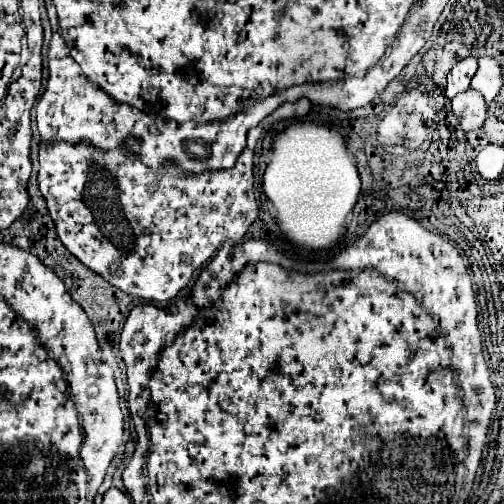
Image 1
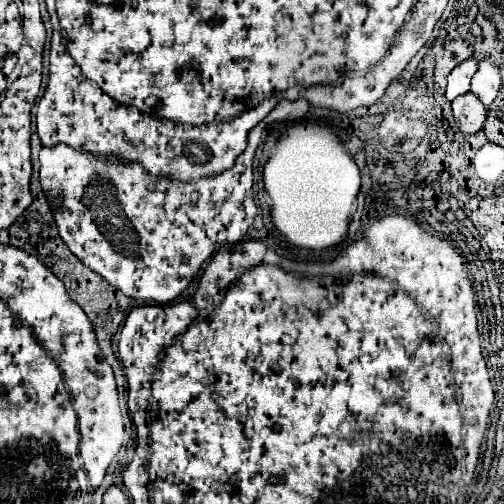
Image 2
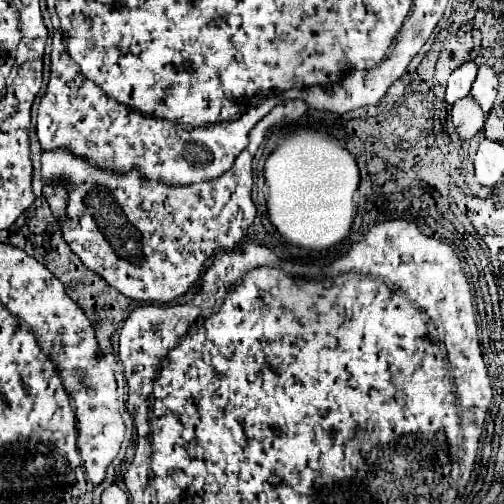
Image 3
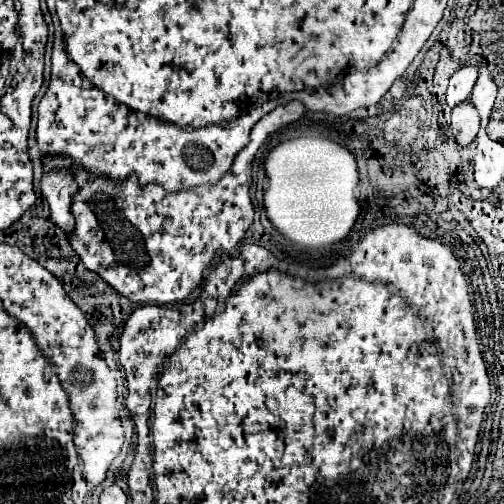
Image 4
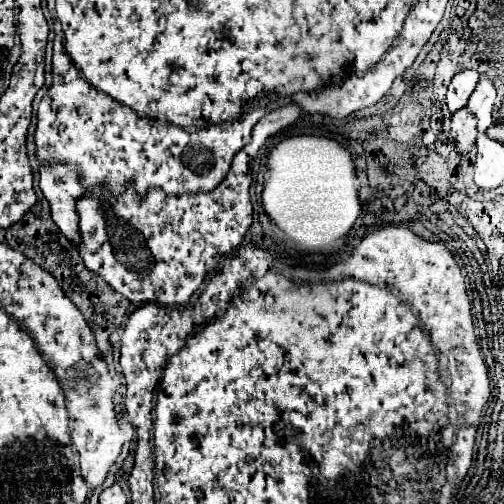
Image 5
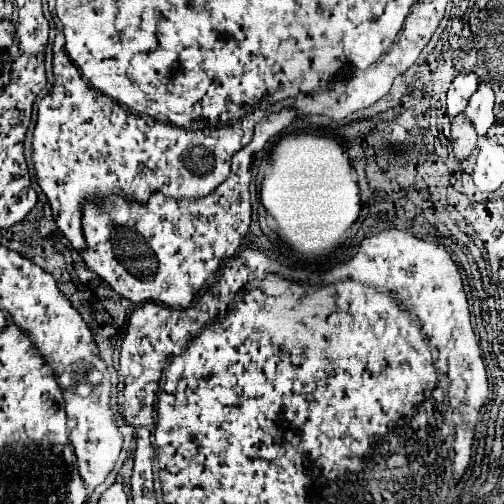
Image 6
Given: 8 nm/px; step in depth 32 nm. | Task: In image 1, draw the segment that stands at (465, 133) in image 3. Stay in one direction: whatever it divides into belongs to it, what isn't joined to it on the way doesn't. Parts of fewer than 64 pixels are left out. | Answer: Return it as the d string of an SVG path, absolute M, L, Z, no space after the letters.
M466 90L452 98L452 112L458 118L464 132L478 130L484 124L488 106L484 104L484 98L476 90Z

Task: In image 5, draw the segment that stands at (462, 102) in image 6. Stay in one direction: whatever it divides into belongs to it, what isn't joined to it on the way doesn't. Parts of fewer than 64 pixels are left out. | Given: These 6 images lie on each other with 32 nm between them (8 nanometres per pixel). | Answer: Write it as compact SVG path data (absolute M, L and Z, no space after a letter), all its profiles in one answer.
M462 70L452 78L448 86L448 94L446 94L446 104L450 112L456 112L456 108L464 108L468 104L468 98L472 90L476 88L478 78L480 74L476 70Z

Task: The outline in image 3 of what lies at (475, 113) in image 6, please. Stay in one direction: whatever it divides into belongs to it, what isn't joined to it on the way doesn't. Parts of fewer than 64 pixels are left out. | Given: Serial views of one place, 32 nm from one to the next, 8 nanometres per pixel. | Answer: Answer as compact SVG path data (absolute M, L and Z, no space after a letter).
M480 66L470 94L480 104L484 116L488 116L490 110L492 110L492 102L496 98L496 90L498 90L498 80L496 80L494 70L490 66Z

